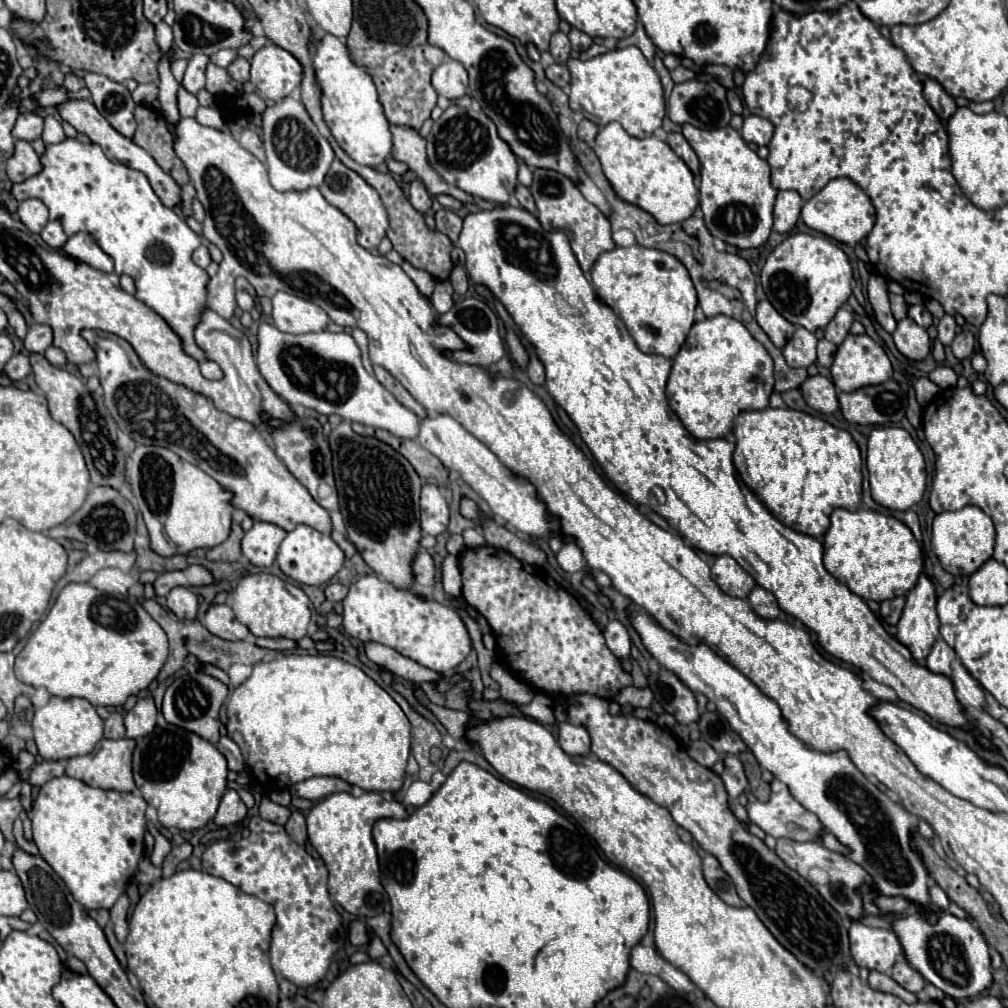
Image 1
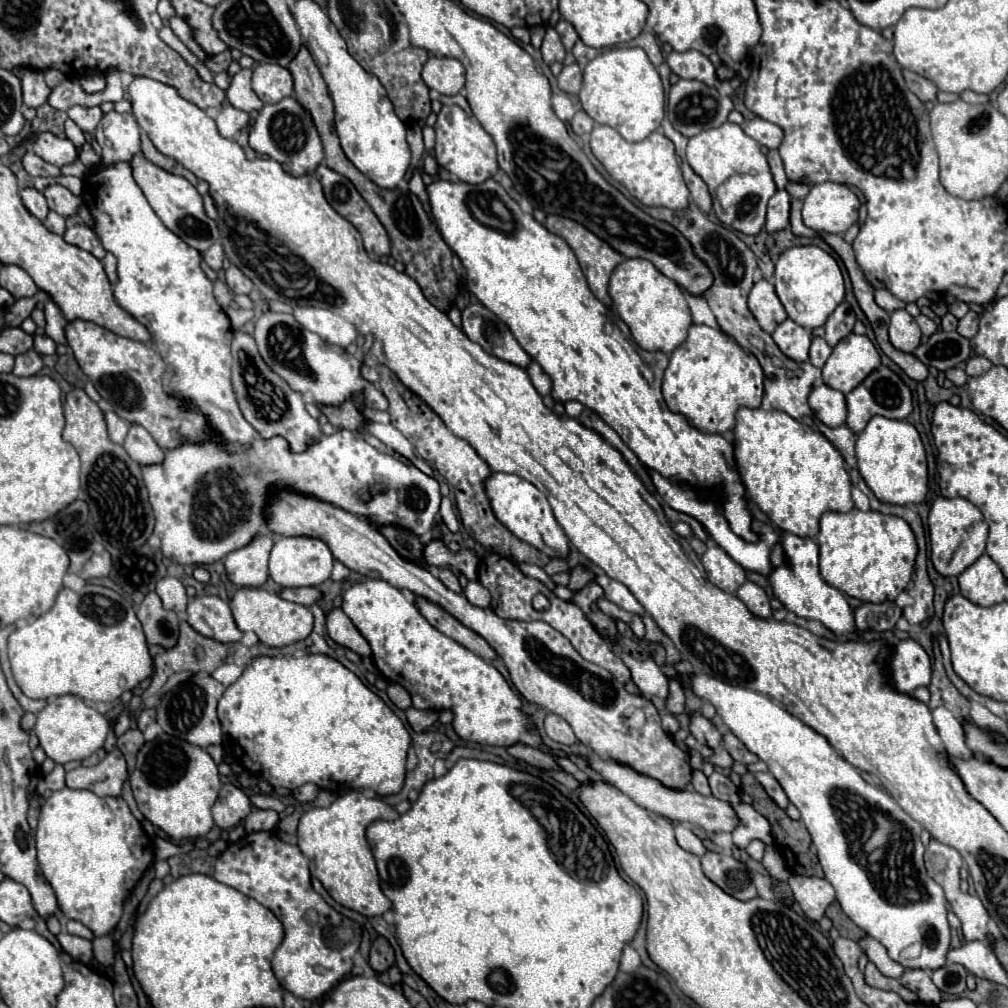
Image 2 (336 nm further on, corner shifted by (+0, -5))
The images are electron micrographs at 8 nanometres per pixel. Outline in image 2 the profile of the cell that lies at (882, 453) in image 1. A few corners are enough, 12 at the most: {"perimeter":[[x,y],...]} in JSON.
{"perimeter":[[872,417],[856,439],[858,469],[882,503],[928,493],[914,425]]}

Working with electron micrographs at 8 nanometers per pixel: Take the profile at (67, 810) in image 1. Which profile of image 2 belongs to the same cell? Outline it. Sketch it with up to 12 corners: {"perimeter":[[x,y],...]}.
{"perimeter":[[54,791],[38,865],[66,919],[112,935],[154,859],[122,797]]}

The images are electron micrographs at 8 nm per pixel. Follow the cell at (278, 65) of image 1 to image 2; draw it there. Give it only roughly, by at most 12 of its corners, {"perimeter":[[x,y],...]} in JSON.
{"perimeter":[[280,65],[254,67],[252,89],[264,103],[292,93],[292,75]]}

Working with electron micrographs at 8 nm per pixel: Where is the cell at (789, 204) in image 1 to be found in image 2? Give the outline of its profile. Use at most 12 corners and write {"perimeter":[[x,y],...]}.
{"perimeter":[[776,191],[768,201],[766,231],[790,225],[790,195]]}

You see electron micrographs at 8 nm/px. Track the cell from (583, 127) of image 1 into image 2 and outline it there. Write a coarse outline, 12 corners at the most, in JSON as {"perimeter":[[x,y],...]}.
{"perimeter":[[576,111],[570,127],[576,135],[594,129],[594,119],[584,111]]}

